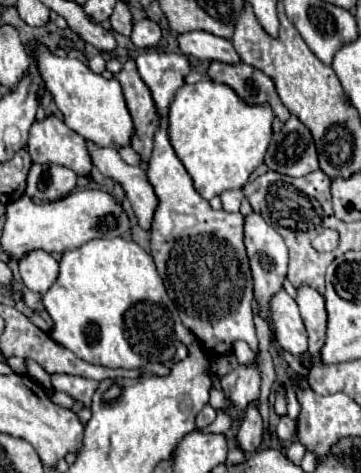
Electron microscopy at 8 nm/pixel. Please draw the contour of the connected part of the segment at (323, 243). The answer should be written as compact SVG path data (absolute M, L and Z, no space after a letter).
M326 228L324 232L320 232L318 238L314 240L314 248L320 250L320 252L334 250L336 246L338 246L338 232L336 230L330 230L330 228Z

